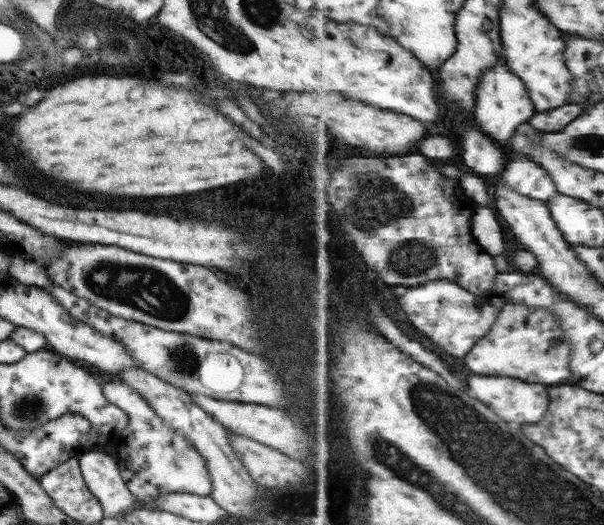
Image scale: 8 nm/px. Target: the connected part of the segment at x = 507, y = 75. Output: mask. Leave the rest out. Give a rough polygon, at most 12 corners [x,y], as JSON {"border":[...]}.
{"border":[[505,57],[480,78],[473,122],[507,149],[536,112]]}

